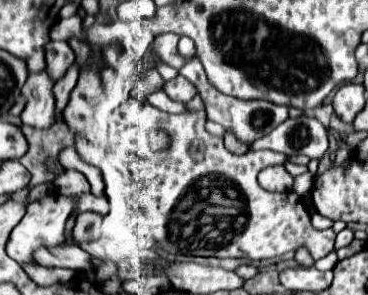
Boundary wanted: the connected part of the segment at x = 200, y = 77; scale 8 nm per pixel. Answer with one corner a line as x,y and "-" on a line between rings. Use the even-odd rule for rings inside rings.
194,57
190,59
182,69
180,69
180,75
184,75
190,83
196,85
204,105
206,105
206,113
208,113
208,119
210,121
216,121
220,123
226,131
230,131
236,139
240,139
242,143
252,143
256,139
260,139
262,135
266,135
268,131
276,129
286,117
288,117
288,107
284,105
274,105
270,101
244,101
244,99
236,99
236,97
230,97
230,95
224,95
220,91
216,91
216,87
212,87
212,83
208,83
208,77
206,77
206,71
202,67
202,63

